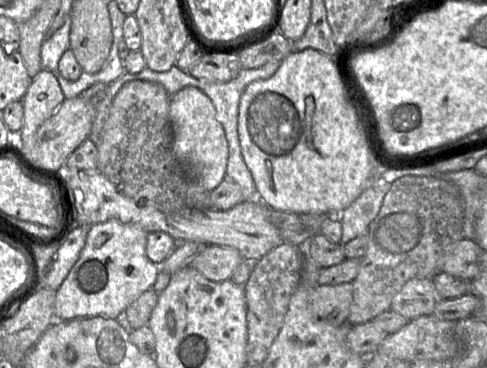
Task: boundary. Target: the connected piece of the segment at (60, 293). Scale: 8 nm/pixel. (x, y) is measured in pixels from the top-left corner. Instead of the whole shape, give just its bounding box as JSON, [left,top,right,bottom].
[54,219,160,321]

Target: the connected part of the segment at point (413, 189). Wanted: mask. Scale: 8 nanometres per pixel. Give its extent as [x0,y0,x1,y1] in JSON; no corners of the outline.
[346,176,465,325]

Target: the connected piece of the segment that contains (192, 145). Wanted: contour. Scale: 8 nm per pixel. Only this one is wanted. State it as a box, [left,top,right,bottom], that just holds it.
[169,86,229,190]

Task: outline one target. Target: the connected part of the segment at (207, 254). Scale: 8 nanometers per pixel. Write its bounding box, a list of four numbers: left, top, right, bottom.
[189,244,243,282]

